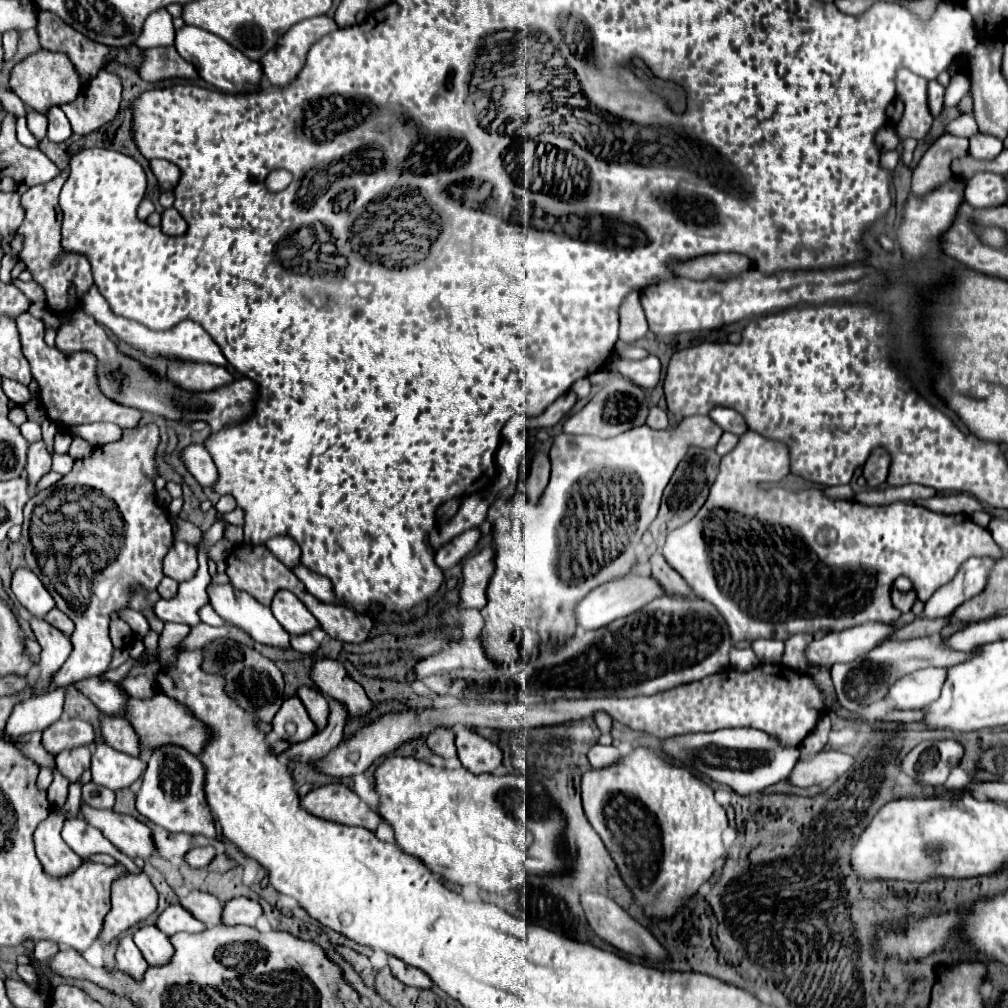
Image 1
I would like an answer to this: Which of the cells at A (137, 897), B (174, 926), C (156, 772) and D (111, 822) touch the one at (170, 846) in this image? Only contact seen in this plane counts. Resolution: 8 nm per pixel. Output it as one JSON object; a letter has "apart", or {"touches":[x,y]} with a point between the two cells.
{"A":"apart","B":"apart","C":{"touches":[175,832]},"D":{"touches":[154,841]}}

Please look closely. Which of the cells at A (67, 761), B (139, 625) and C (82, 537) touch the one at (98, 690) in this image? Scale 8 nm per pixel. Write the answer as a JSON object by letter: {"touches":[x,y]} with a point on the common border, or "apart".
{"A":"apart","B":"apart","C":{"touches":[87,677]}}

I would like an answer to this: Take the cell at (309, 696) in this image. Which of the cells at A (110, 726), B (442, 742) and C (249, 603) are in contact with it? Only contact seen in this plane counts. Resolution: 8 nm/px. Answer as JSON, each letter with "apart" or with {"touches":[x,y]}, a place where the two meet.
{"A":"apart","B":"apart","C":"apart"}

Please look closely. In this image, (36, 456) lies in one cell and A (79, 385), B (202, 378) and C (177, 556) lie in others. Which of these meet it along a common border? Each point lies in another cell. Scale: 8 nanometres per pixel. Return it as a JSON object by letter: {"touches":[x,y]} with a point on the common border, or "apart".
{"A":"apart","B":"apart","C":"apart"}

